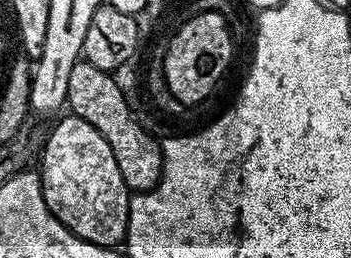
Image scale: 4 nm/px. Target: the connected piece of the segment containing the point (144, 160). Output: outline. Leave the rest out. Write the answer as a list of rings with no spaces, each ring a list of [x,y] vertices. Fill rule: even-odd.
[[[78,59],[71,67],[71,80],[67,82],[69,99],[67,109],[72,116],[83,119],[107,139],[115,163],[119,163],[119,175],[123,175],[125,185],[133,193],[146,193],[159,183],[163,171],[163,155],[158,138],[153,138],[137,122],[135,114],[129,110],[129,101],[121,90],[112,72],[95,67],[90,61]]]

